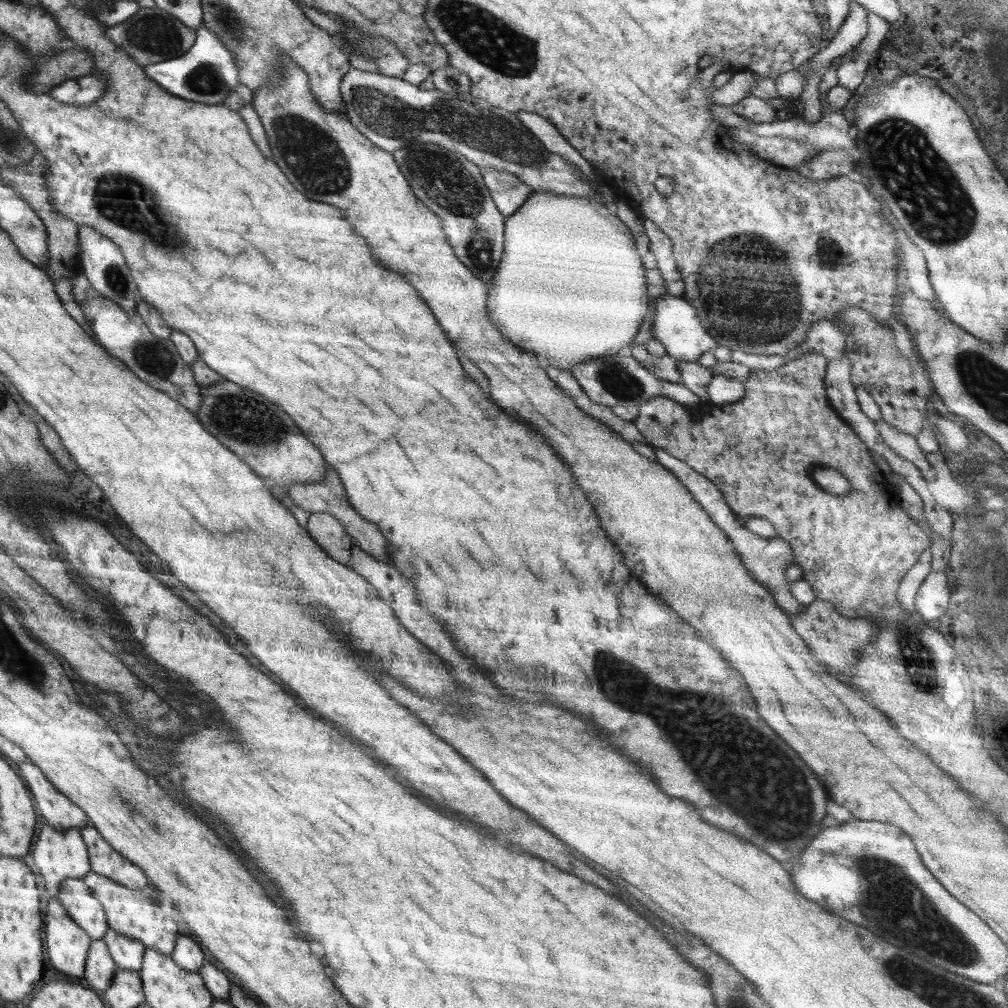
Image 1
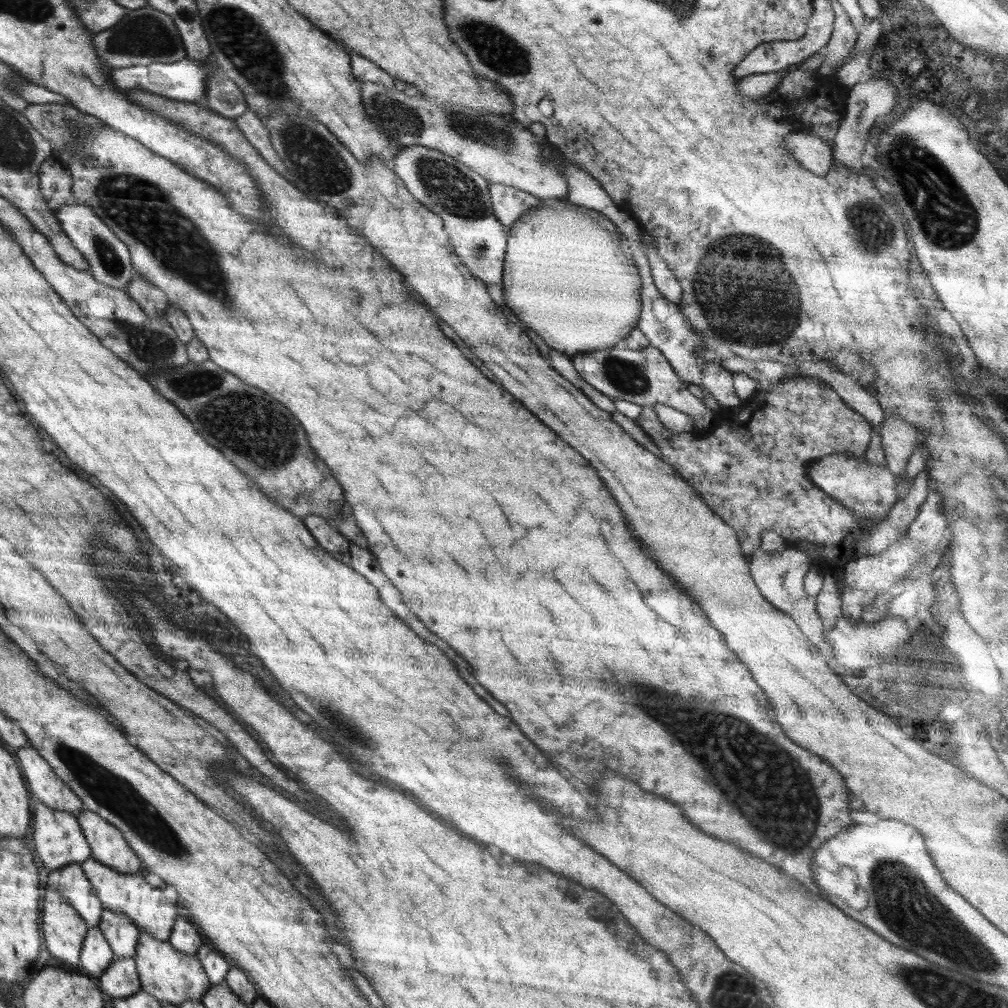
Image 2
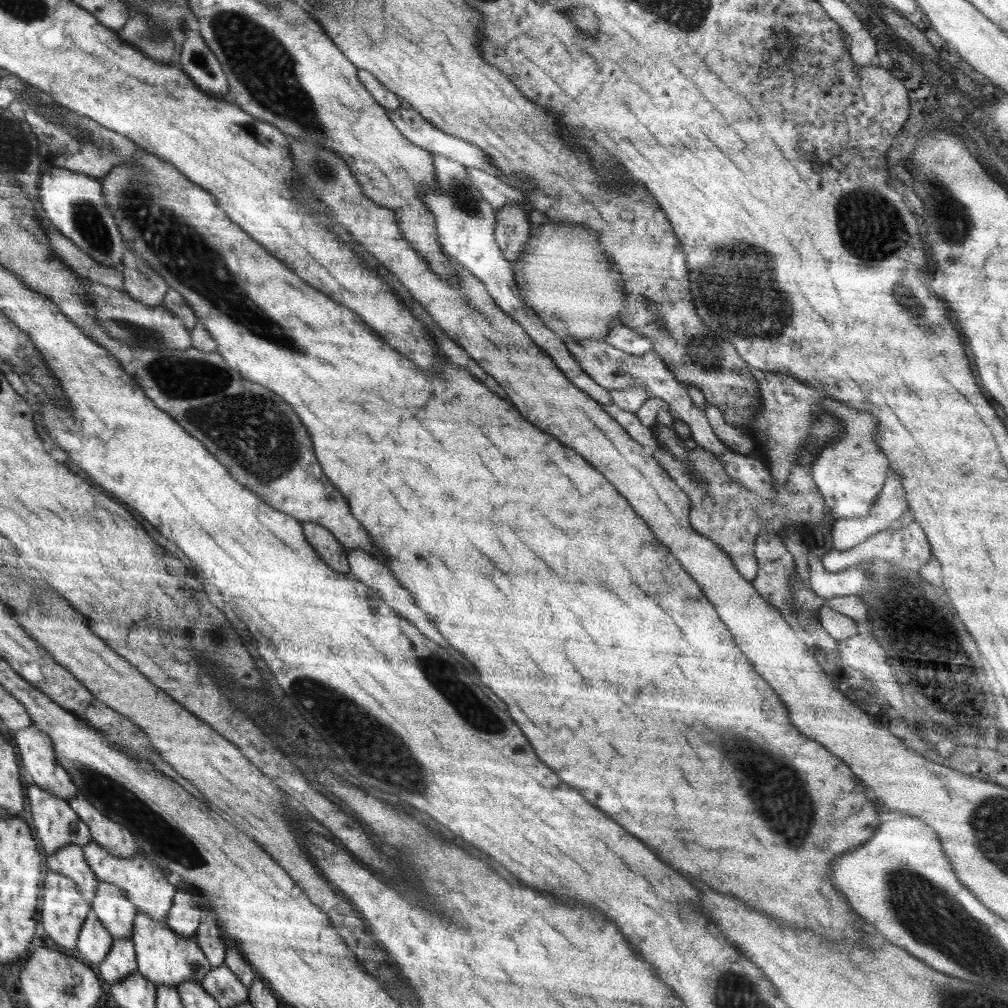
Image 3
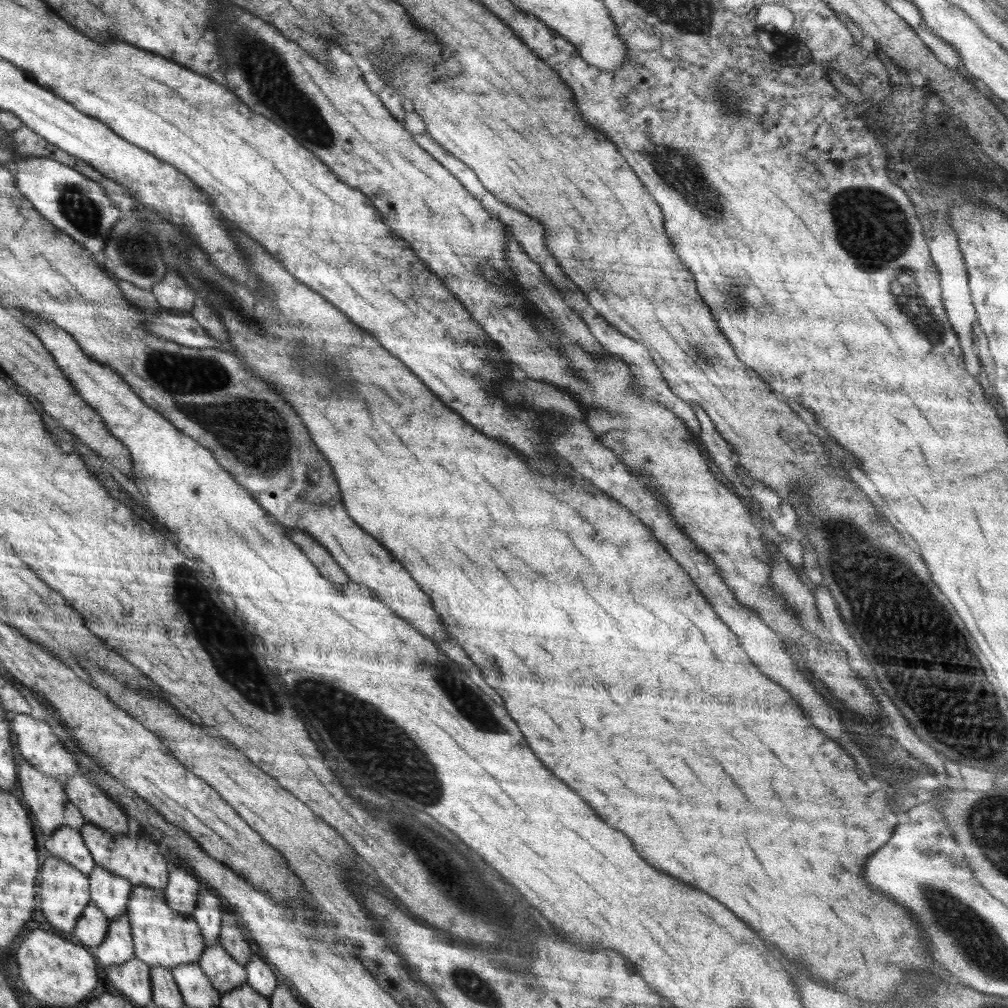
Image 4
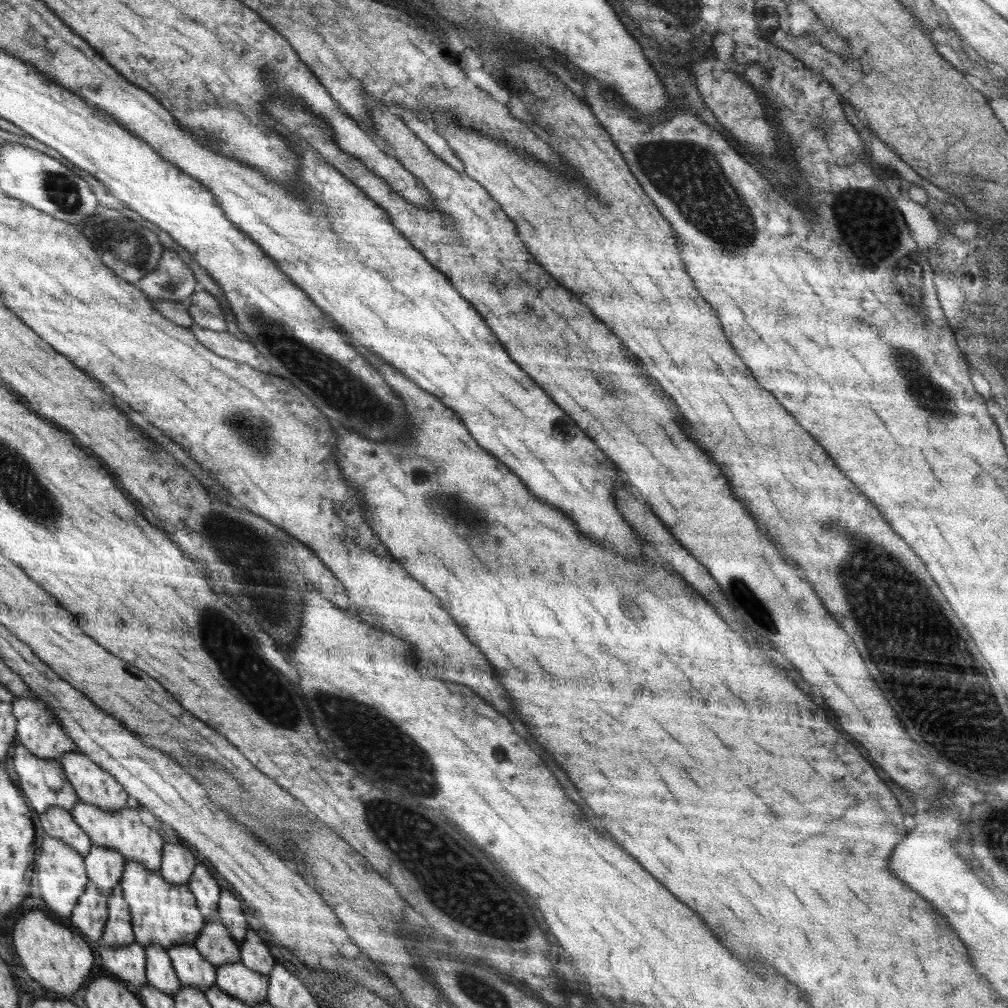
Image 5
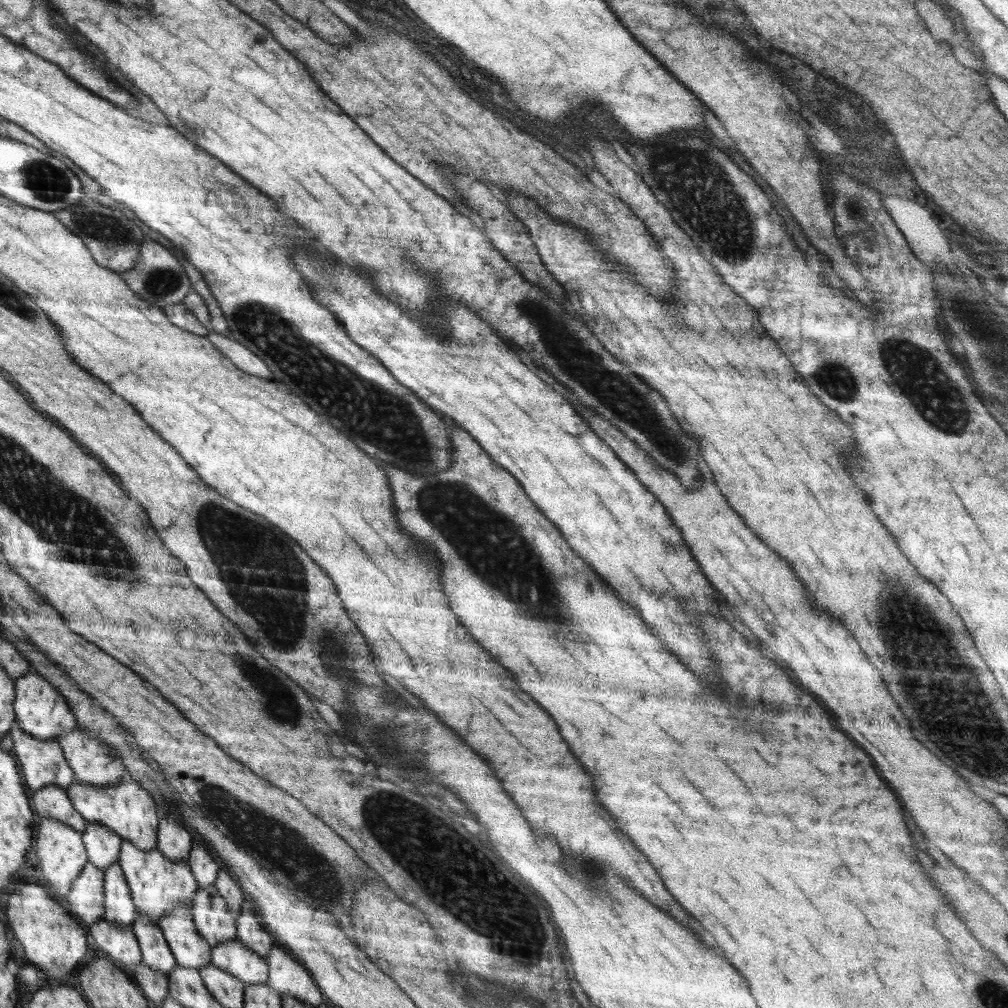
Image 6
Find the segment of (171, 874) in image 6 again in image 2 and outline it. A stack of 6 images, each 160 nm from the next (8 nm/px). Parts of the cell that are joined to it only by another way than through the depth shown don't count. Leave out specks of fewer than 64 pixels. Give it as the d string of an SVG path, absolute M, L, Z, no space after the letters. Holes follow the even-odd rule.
M147 932L139 934L134 959L142 990L157 998L160 1003L164 1001L179 1006L188 1001L198 1002L211 988L212 982L196 955L188 956L177 951L168 941L158 940Z

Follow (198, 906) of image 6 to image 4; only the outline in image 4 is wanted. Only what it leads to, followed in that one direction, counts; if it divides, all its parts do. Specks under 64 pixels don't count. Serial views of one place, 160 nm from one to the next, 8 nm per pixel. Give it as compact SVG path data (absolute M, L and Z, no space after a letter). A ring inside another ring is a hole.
M219 940L206 946L198 963L221 994L247 982L246 969L226 952Z

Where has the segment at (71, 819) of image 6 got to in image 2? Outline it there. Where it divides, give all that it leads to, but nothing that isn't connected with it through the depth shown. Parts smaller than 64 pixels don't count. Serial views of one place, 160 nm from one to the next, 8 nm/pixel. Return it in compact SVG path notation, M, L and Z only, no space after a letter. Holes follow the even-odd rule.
M70 863L66 867L46 874L46 886L59 892L76 909L88 928L96 927L105 909L96 896L91 882L86 878L81 864Z

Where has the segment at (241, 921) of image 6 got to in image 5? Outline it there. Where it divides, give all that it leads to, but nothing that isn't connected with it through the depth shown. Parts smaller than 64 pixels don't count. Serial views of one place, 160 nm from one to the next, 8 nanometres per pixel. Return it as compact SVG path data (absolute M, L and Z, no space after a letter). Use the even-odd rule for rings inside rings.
M248 928L244 942L241 942L239 949L241 952L240 961L246 968L269 976L276 962L262 937Z

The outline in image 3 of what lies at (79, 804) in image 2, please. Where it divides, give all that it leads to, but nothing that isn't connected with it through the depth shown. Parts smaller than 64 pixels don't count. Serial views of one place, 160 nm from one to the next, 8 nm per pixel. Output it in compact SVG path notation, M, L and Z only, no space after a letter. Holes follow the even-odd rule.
M32 724L26 730L17 732L15 739L29 782L62 800L68 801L78 796L75 783L59 764L51 737L46 731L42 732Z

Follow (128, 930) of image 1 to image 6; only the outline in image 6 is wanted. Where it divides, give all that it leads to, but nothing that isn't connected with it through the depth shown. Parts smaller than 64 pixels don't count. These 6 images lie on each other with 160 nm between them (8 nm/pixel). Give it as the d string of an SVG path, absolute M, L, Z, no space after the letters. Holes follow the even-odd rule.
M126 777L115 787L94 788L86 783L74 782L66 790L70 802L74 808L86 819L87 824L102 824L116 836L132 842L138 848L145 851L158 846L156 844L156 832L158 832L158 814L156 804L148 796L148 792L140 788L140 783Z

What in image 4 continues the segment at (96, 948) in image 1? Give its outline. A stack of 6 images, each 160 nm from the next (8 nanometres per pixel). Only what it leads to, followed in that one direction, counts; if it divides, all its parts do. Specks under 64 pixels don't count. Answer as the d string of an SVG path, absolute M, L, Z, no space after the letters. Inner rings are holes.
M92 902L84 912L84 920L80 920L80 928L74 928L74 938L86 947L99 947L105 941L108 925L107 916Z

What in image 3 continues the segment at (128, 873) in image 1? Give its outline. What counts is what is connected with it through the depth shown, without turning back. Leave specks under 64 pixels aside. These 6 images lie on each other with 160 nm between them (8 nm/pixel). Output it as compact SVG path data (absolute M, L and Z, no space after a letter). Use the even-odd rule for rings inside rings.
M76 797L67 803L88 826L91 840L96 844L120 858L130 859L131 856L139 854L134 834L122 824L116 824L111 817L101 813L90 801Z

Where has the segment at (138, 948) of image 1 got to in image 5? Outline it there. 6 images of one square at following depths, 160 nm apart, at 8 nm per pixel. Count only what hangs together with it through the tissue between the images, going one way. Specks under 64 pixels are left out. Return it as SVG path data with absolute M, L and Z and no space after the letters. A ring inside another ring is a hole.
M92 844L83 859L86 861L87 876L98 885L103 896L110 898L114 895L114 888L119 886L124 876L125 858L111 848Z

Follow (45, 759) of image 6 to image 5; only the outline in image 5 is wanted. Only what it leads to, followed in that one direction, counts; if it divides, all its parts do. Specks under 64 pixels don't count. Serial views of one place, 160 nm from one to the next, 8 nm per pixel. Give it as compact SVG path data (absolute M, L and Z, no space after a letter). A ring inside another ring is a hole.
M20 742L16 745L13 758L22 789L27 794L28 801L32 803L32 808L35 808L38 814L42 814L51 806L59 806L71 814L75 804L79 802L79 796L74 786L68 781L60 760L44 760L44 757L31 753Z

